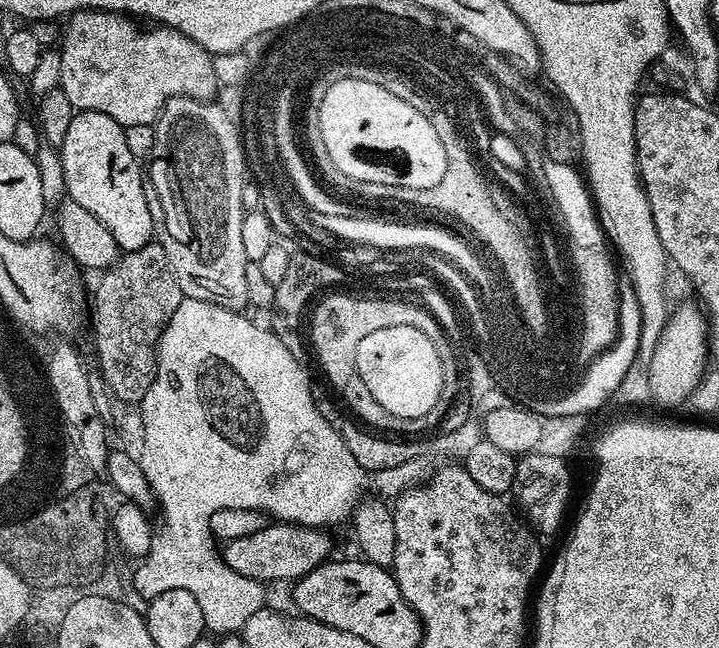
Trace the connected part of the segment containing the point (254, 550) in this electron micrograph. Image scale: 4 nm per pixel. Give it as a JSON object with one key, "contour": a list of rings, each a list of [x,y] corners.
{"contour":[[[269,522],[256,534],[227,541],[223,545],[222,555],[230,570],[238,570],[238,574],[251,580],[295,582],[333,555],[332,540],[326,533],[324,528],[307,528],[305,524]]]}

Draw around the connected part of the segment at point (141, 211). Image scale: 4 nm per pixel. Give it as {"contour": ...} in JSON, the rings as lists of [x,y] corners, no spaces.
{"contour":[[[77,111],[58,149],[64,184],[68,187],[67,199],[78,202],[78,206],[86,206],[86,210],[114,234],[114,242],[118,242],[121,253],[146,246],[154,236],[142,164],[126,147],[124,129],[110,114]]]}

